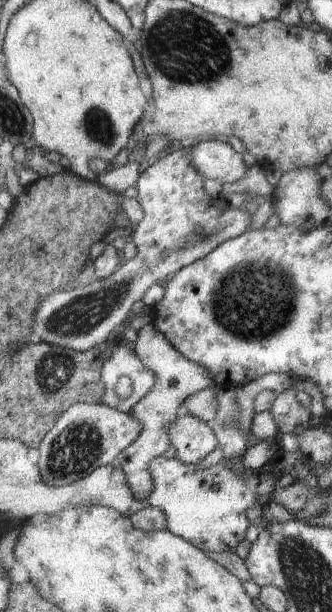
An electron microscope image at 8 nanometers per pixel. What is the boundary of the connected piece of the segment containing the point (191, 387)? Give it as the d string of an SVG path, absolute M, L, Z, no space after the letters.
M154 323L139 328L139 337L133 347L146 367L156 374L157 384L132 412L144 424L143 436L140 436L140 439L113 464L127 473L128 481L131 482L131 488L135 490L137 497L146 501L153 492L151 465L172 448L171 427L182 417L185 404L192 396L208 388L214 388L217 383L216 376L212 375L206 366L189 360Z

